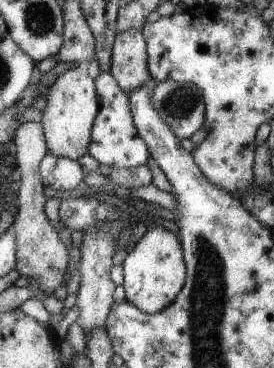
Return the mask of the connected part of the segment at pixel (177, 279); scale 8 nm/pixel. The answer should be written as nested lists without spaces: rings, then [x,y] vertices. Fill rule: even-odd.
[[[151,225],[128,253],[123,267],[125,298],[147,314],[157,314],[170,305],[186,283],[187,266],[181,241],[162,226]]]

